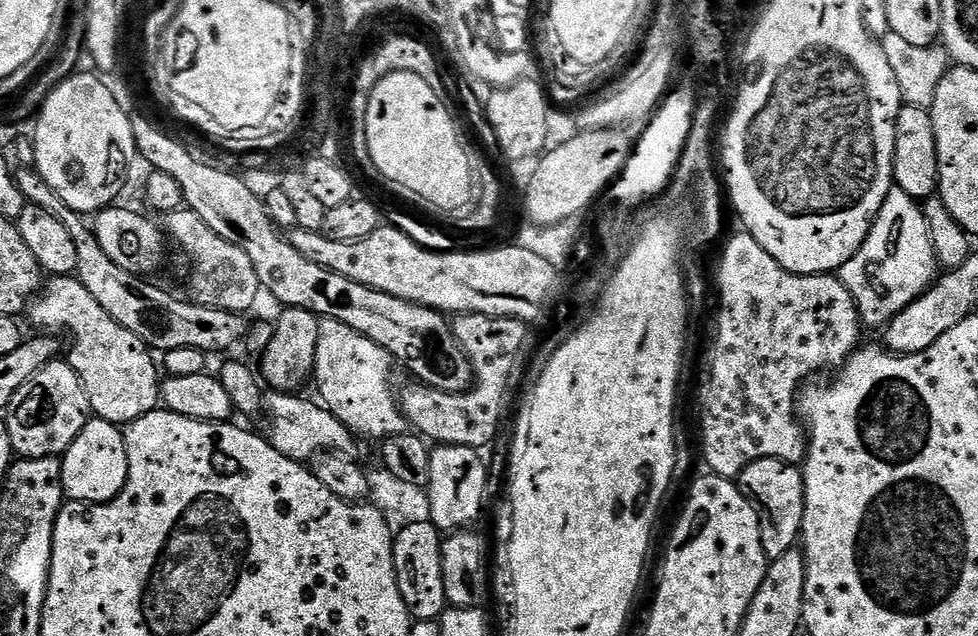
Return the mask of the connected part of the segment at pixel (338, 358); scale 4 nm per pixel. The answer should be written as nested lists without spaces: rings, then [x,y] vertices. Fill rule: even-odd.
[[[321,319],[312,375],[314,384],[316,380],[321,403],[351,429],[353,435],[385,440],[409,431],[410,425],[391,384],[395,364],[392,355],[372,339],[337,319]]]

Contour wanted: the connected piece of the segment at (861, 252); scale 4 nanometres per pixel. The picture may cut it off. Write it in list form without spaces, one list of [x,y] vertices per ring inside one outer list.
[[[893,187],[878,210],[876,221],[864,244],[838,270],[840,281],[850,290],[861,321],[876,330],[883,329],[910,302],[932,287],[938,276],[938,263],[924,209],[902,189]]]

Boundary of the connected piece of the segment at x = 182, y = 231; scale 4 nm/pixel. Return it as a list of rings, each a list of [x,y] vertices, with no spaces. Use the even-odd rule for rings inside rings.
[[[187,210],[169,212],[166,220],[168,220],[169,229],[167,228],[167,231],[170,236],[170,231],[172,231],[177,246],[188,255],[188,260],[192,263],[192,277],[188,280],[188,288],[192,291],[190,293],[191,299],[202,306],[221,308],[241,314],[251,313],[260,283],[258,282],[258,274],[254,274],[254,266],[250,262],[250,258],[246,258],[246,250],[238,250],[238,246],[234,246],[234,242],[226,242],[226,238],[214,234],[214,230],[210,230],[210,226],[206,226],[206,222],[202,222],[202,218],[198,218],[198,214],[193,212]]]

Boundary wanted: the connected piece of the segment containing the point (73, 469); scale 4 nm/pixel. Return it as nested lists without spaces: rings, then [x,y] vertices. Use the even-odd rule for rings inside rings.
[[[89,419],[82,434],[64,452],[60,460],[62,486],[65,497],[77,504],[104,504],[114,499],[124,489],[128,477],[128,459],[124,433],[119,427],[105,420]]]

